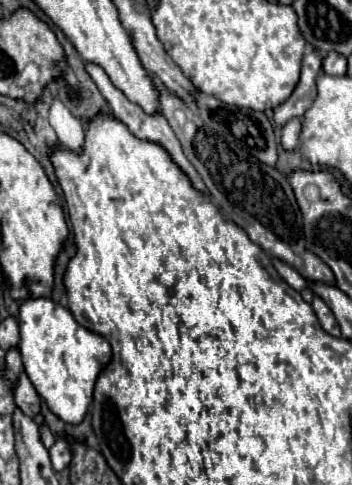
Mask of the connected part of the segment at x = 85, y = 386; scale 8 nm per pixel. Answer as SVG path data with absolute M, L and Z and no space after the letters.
M36 298L36 300L24 300L20 306L20 344L18 350L22 354L22 362L24 362L24 370L28 374L28 378L32 380L36 392L44 398L44 402L48 404L48 408L62 418L68 424L80 424L88 412L88 406L92 402L92 392L94 392L94 384L98 380L98 376L102 374L102 370L110 364L112 360L112 348L108 342L104 342L104 338L100 338L98 334L92 334L90 330L84 330L84 326L80 326L70 310L66 310L64 306L56 304L50 298Z

